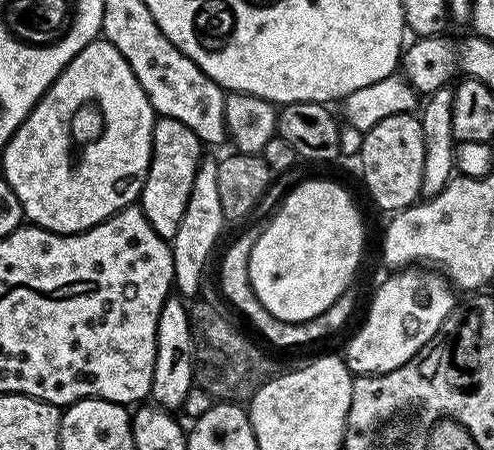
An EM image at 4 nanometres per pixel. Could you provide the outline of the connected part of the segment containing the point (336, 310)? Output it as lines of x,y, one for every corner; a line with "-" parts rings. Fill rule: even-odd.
247,228
227,249
223,252
223,261
219,264
219,288
223,291
223,296
268,340
271,344
276,344
279,348
295,348
298,344
311,344
314,340
323,340
326,336
334,334
338,328
343,328
347,324
347,319
351,316
351,311
355,308
354,291
348,290
343,292
336,298
331,305
327,307
321,314
317,314
308,320
302,320
296,324
290,324
284,320
279,320
273,314
269,314
269,310
265,310
265,306
261,306
261,302
257,298
257,294
251,285
249,278
249,258
253,246
257,242
260,229

